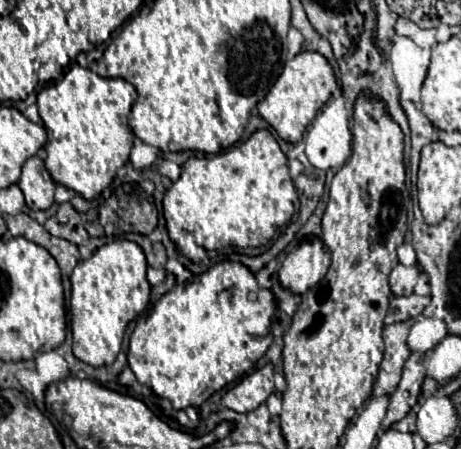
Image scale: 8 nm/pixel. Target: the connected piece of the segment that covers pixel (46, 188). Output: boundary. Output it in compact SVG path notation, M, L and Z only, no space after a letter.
M33 156L25 162L23 174L19 180L19 188L23 190L27 206L31 210L47 210L55 202L53 200L55 186L57 184L47 176L43 160Z

